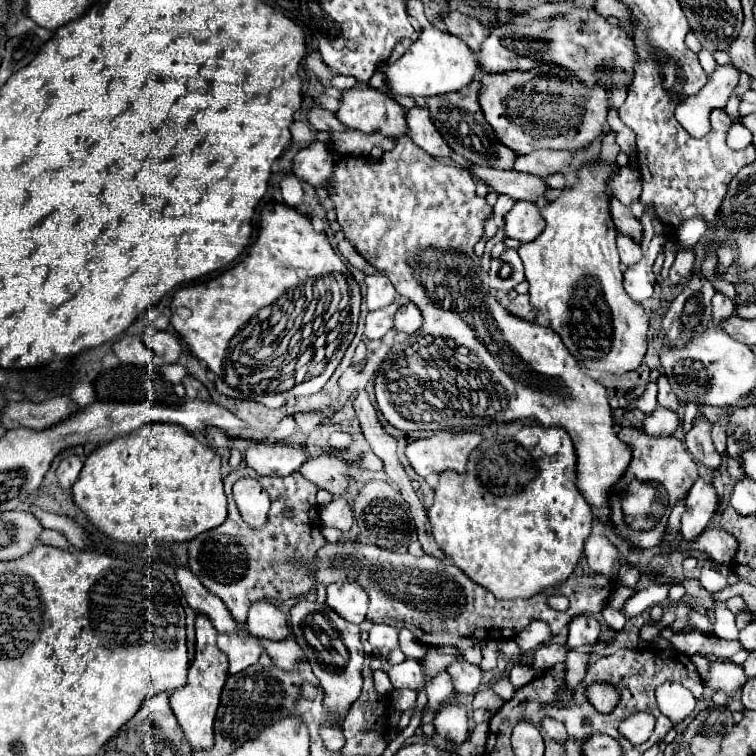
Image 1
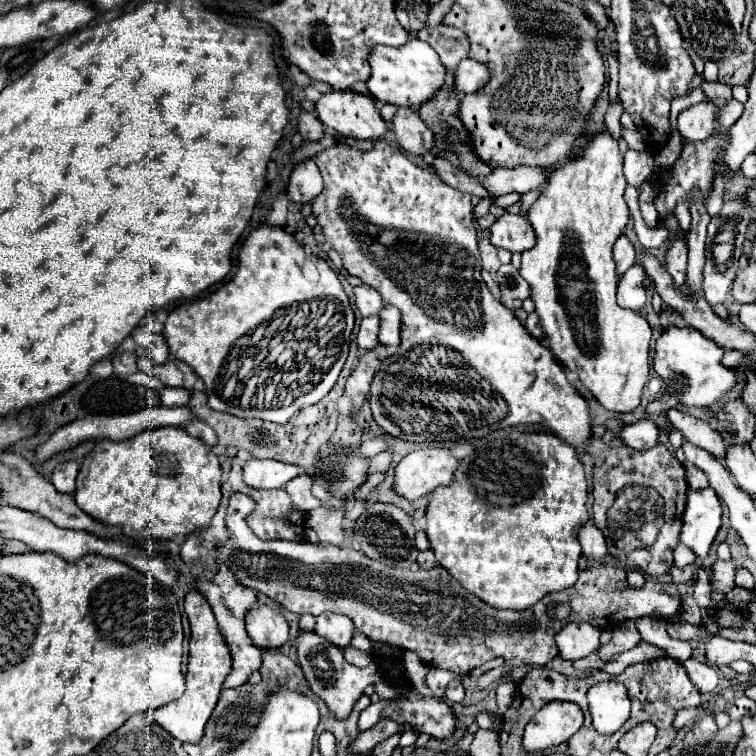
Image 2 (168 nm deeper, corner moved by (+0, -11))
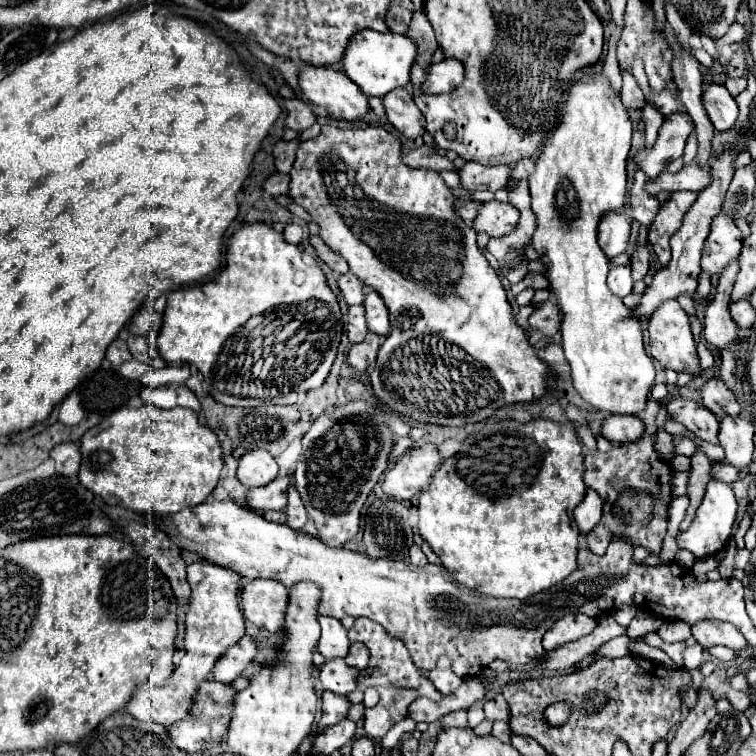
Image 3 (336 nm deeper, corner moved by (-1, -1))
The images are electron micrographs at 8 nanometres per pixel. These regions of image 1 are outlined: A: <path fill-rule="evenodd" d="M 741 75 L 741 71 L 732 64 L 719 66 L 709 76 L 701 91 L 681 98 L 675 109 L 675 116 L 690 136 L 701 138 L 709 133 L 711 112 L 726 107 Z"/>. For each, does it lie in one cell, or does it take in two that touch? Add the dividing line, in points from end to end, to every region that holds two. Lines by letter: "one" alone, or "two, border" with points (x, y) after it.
A: one

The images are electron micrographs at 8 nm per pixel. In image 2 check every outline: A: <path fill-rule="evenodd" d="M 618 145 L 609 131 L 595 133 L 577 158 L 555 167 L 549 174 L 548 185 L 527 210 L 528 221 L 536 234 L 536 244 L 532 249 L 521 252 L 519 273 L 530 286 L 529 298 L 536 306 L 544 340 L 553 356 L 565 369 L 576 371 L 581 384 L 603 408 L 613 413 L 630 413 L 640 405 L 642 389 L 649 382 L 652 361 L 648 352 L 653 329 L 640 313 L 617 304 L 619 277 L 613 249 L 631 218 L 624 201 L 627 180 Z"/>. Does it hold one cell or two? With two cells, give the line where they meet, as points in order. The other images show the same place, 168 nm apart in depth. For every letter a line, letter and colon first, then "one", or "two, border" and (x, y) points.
A: one

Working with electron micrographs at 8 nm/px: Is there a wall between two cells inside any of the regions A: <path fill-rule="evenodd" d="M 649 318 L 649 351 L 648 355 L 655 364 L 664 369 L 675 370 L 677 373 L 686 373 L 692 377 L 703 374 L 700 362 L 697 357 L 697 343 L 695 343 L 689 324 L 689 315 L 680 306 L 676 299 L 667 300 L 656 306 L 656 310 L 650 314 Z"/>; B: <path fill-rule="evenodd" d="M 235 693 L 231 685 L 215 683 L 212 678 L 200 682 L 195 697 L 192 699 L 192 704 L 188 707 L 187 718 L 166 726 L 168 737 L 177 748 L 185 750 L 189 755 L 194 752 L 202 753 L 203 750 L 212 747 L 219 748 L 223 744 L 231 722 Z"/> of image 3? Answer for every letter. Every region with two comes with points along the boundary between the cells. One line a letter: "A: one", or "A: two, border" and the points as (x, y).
A: one
B: one

